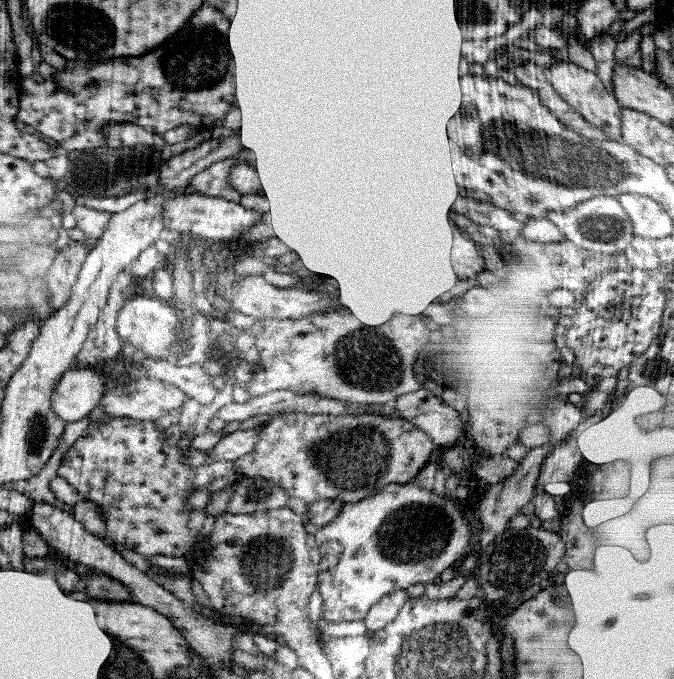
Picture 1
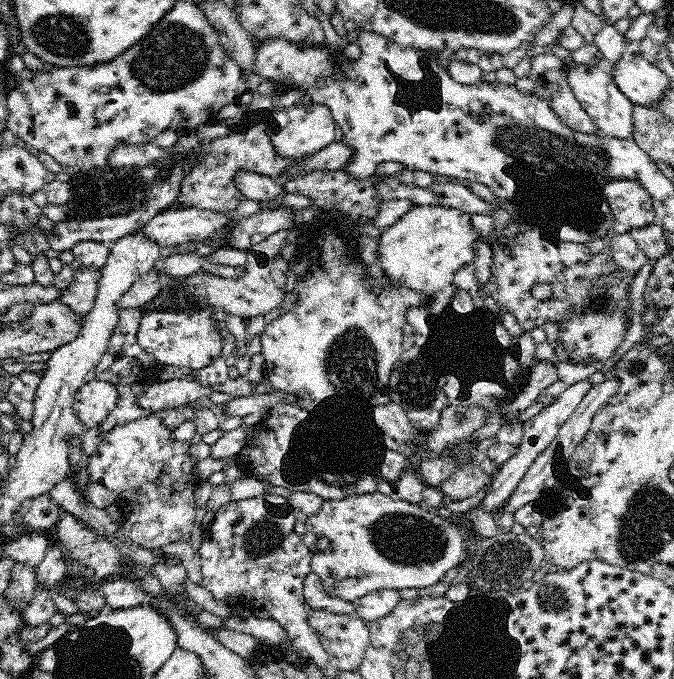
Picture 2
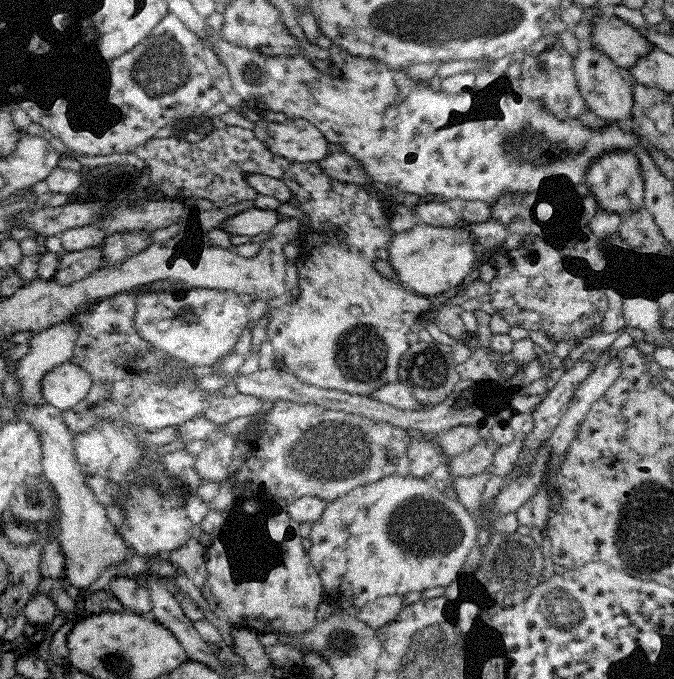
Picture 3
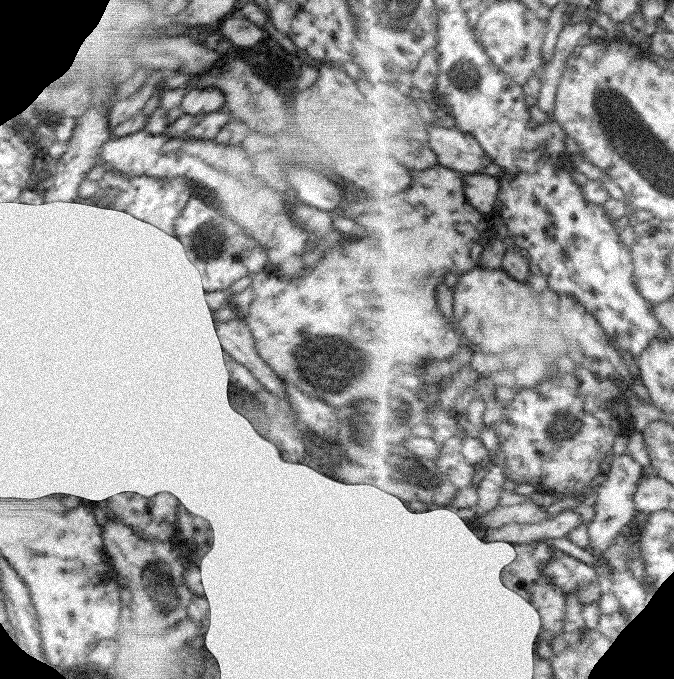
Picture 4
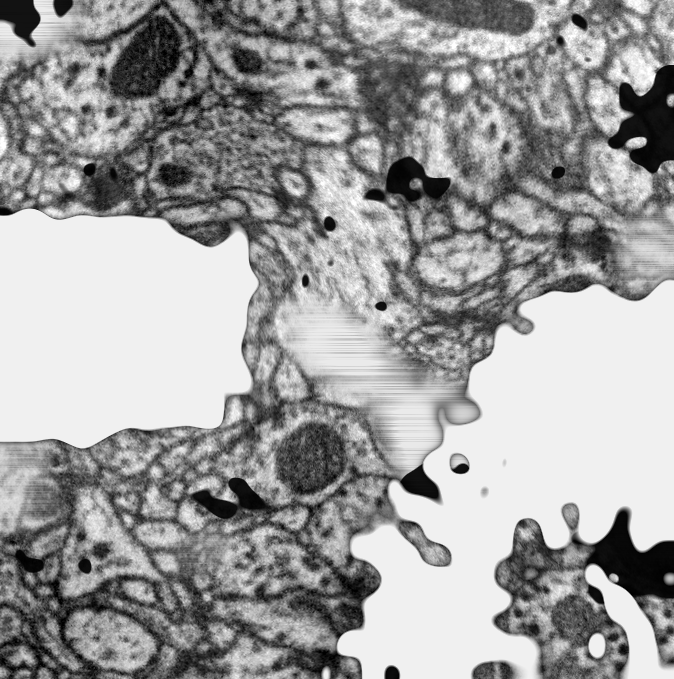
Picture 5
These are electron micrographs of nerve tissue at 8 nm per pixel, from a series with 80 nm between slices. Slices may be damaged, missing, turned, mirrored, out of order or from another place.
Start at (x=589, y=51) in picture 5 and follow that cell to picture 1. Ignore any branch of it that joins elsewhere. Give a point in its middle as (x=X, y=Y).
(x=637, y=89)

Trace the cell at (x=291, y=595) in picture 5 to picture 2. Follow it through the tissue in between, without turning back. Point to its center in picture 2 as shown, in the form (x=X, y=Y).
(x=344, y=638)

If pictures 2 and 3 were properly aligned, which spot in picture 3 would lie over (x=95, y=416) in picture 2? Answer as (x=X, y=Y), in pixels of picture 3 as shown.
(x=71, y=400)

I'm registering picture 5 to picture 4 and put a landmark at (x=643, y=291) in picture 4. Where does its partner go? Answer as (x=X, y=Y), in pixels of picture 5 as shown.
(x=557, y=130)

